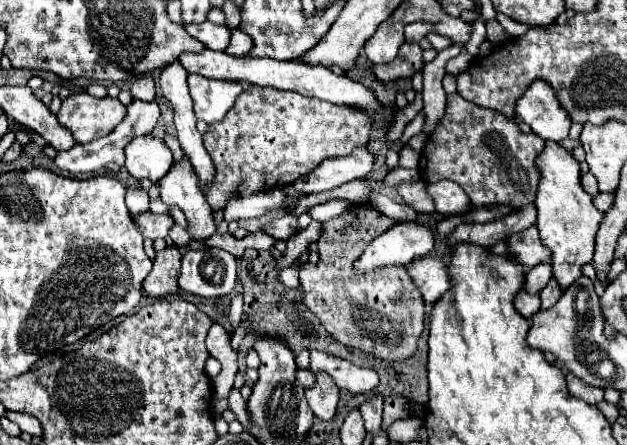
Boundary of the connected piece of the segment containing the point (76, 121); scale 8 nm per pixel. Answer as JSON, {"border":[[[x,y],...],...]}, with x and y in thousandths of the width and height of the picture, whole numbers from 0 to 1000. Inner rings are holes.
{"border":[[[137,207],[112,211],[93,252],[93,270],[128,324],[172,306],[201,261],[201,238],[188,220],[147,220]]]}

